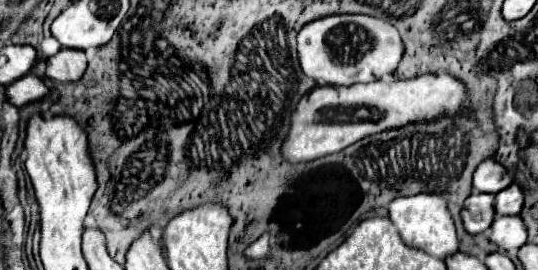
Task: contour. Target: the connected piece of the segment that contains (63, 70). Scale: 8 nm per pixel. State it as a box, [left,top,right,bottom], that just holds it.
[47,48,87,82]

